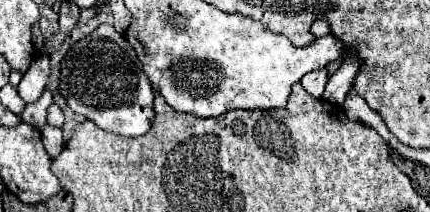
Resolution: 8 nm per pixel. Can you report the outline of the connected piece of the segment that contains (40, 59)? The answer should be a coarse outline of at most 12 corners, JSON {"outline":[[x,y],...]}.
{"outline":[[37,56],[17,86],[25,102],[45,92],[51,72],[49,56]]}

